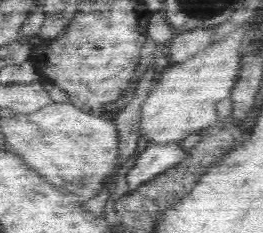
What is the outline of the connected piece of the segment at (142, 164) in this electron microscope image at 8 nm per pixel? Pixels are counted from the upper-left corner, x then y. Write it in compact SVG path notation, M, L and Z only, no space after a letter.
M177 143L169 146L149 145L142 151L135 161L135 165L128 170L125 176L125 184L129 192L137 190L145 181L157 176L157 174L177 164L183 156Z

